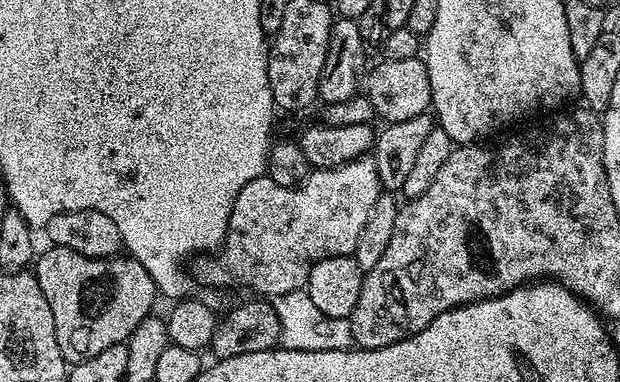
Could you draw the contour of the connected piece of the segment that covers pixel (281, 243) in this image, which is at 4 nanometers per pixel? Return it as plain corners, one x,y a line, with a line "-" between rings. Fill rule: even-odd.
371,158
354,160
336,168
314,169
297,188
277,186
277,182
266,174
253,178
253,182
237,194
221,251
212,256
202,255
198,259
200,262
195,268
199,280
203,284
216,284
219,288
226,284
240,284
243,288
252,288
255,291
252,293
259,298
274,298
300,291
317,262
354,253
357,238
361,238
361,230
369,219
369,210
373,210
373,202
377,202
380,191
377,166

